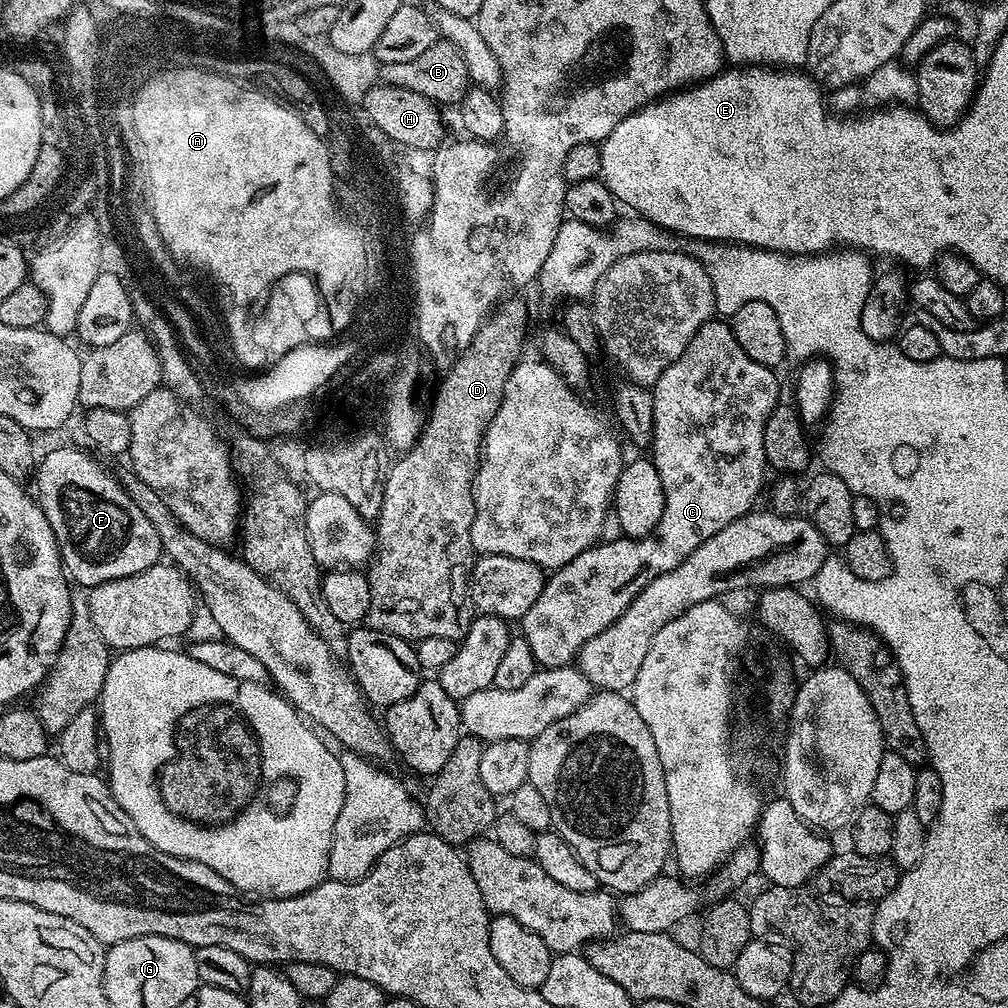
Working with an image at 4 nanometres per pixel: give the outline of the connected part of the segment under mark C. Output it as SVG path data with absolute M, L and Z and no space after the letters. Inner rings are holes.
M719 318L707 320L698 330L698 334L694 334L694 338L690 338L690 346L686 346L682 358L678 358L678 362L674 362L670 366L666 366L666 370L662 370L662 374L650 388L653 396L653 436L650 445L650 459L652 465L658 470L658 478L662 478L662 490L664 491L662 518L658 522L658 526L654 526L654 530L645 536L593 544L591 548L578 554L578 558L566 562L566 566L555 569L545 579L542 594L538 594L538 602L534 602L534 606L530 606L530 610L526 610L526 614L522 618L524 641L530 646L536 663L541 669L569 667L577 659L580 648L586 646L586 642L590 642L590 638L602 634L602 630L606 630L606 626L610 626L615 620L622 618L622 614L626 614L630 602L634 602L634 598L638 598L638 594L642 594L642 590L646 586L650 586L650 582L654 582L662 574L674 570L674 566L682 566L682 562L686 562L686 558L690 558L690 554L694 554L694 550L698 550L698 546L702 546L702 542L706 542L708 538L718 534L718 530L730 526L730 522L747 516L749 512L753 511L755 504L752 503L760 496L760 487L764 484L764 472L766 473L768 463L762 446L762 430L766 430L766 418L770 418L774 406L781 399L780 384L776 381L776 375L777 373L773 369L754 362L754 358L750 358L750 354L746 354L746 350L742 350L742 346L738 346L738 338L734 338L731 323L724 321L723 324Z

